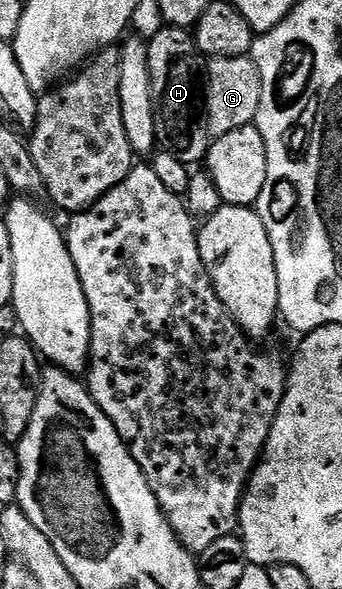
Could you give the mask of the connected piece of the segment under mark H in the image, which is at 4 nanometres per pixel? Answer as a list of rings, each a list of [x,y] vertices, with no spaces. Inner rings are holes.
[[[165,26],[148,41],[156,135],[167,151],[189,166],[196,166],[207,157],[214,139],[208,129],[208,81],[201,56],[193,33],[186,28]]]

